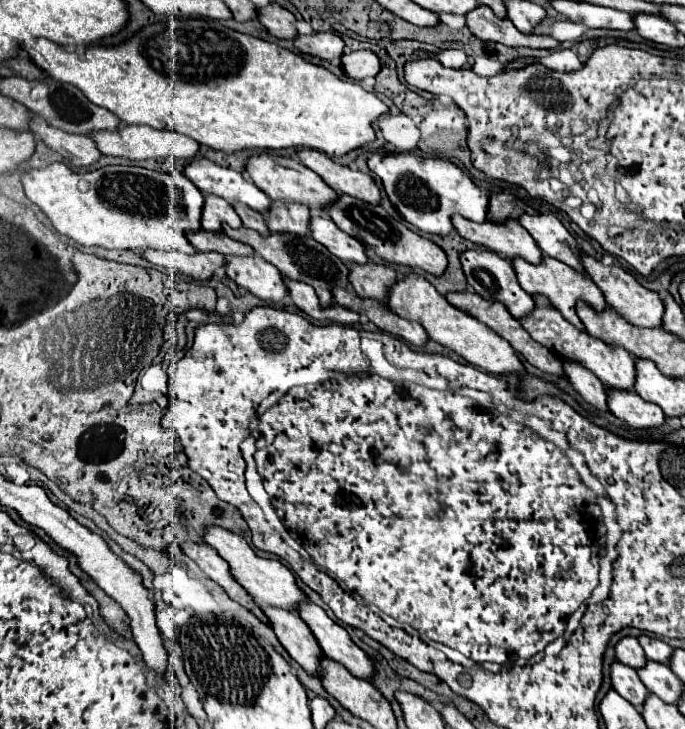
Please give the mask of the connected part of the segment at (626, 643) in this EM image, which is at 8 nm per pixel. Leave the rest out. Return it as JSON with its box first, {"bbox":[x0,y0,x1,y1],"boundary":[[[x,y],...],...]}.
{"bbox":[615,637,647,669],"boundary":[[[625,637],[617,643],[615,647],[615,653],[617,653],[617,659],[633,669],[641,669],[641,665],[645,665],[647,657],[645,657],[645,651],[641,649],[639,641],[635,637]]]}

